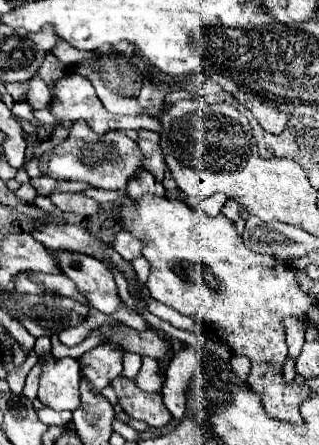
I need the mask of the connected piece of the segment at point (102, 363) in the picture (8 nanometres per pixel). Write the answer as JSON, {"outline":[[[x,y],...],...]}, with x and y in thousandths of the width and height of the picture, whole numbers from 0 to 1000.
{"outline":[[[317,771],[298,784],[273,789],[254,807],[248,807],[266,847],[285,856],[292,874],[304,874],[304,883],[342,865],[361,847],[379,843],[386,834],[386,789],[354,775],[354,771]]]}

